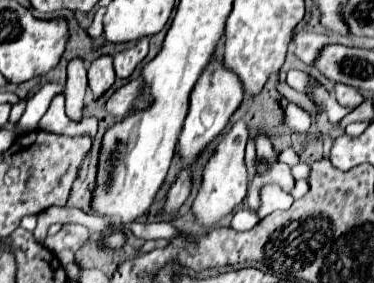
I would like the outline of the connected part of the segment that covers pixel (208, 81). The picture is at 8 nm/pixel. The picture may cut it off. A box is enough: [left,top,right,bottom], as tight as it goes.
[163,43,243,215]

